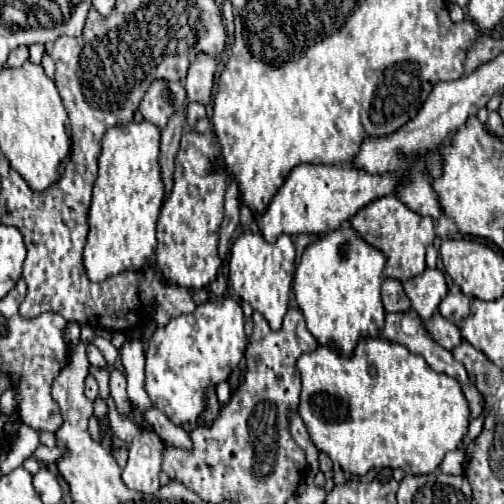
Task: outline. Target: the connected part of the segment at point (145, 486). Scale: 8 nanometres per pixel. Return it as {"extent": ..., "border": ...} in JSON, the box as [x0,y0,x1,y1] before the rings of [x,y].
{"extent":[122,429,162,493],"border":[[[138,429],[128,447],[128,463],[122,471],[124,485],[140,493],[156,493],[160,489],[160,463],[162,439],[156,433]]]}

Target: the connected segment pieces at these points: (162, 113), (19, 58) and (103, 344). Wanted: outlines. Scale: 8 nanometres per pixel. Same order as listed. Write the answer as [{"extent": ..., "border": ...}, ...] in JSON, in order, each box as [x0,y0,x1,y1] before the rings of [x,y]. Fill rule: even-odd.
[{"extent":[140,81,186,129],"border":[[[154,81],[140,103],[140,113],[152,125],[164,129],[168,119],[184,107],[186,107],[186,91],[180,83]]]},{"extent":[6,45,28,67],"border":[[[22,45],[18,49],[14,49],[6,61],[6,67],[20,67],[24,61],[28,59],[28,49]]]},{"extent":[94,337,118,365],"border":[[[96,337],[96,339],[94,339],[94,345],[102,351],[104,359],[108,361],[108,365],[114,365],[114,361],[116,361],[116,357],[118,357],[118,349],[116,349],[108,339],[104,339],[104,337]]]}]

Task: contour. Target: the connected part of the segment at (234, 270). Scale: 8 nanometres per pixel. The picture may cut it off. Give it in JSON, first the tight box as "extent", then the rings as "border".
{"extent":[228,233,296,331],"border":[[[244,233],[234,241],[230,249],[228,279],[234,293],[242,301],[250,303],[252,309],[258,311],[270,323],[272,331],[278,331],[282,327],[282,319],[288,311],[288,297],[296,271],[294,257],[294,243],[288,235],[280,235],[276,243],[268,243],[260,233]]]}

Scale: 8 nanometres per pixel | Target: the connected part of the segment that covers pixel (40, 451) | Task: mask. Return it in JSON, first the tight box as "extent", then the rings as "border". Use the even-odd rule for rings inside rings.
{"extent":[32,445,64,465],"border":[[[40,445],[40,447],[34,451],[32,457],[34,457],[36,461],[42,461],[42,463],[52,465],[52,463],[58,461],[62,455],[64,455],[64,449],[60,449],[60,447],[46,447],[46,445]]]}

